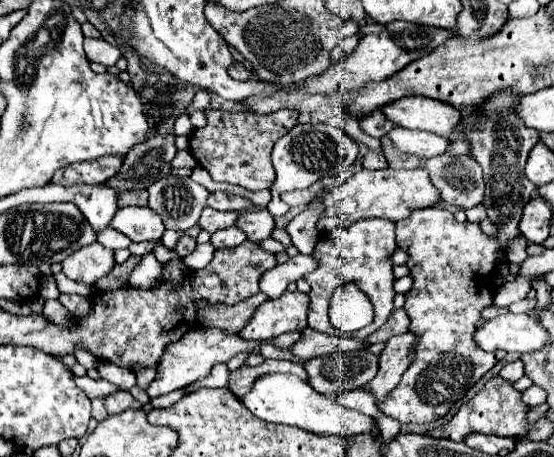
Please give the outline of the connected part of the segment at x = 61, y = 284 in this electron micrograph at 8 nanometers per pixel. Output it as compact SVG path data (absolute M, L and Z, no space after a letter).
M56 274L56 284L58 284L58 290L62 294L80 294L80 296L90 296L92 294L92 286L88 284L82 284L82 282L74 282L70 278L64 278L64 274Z

